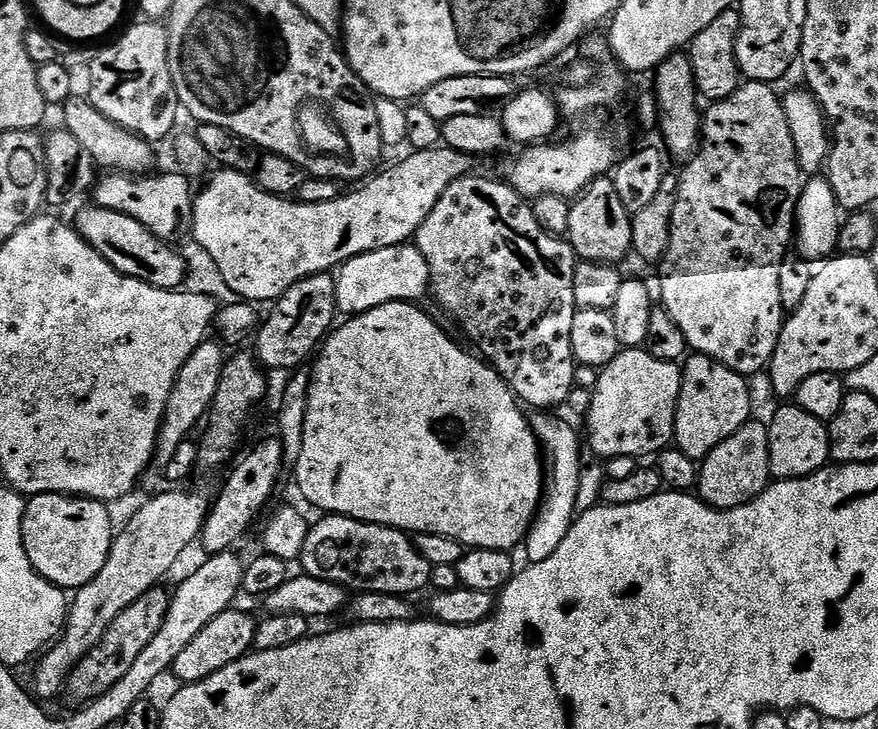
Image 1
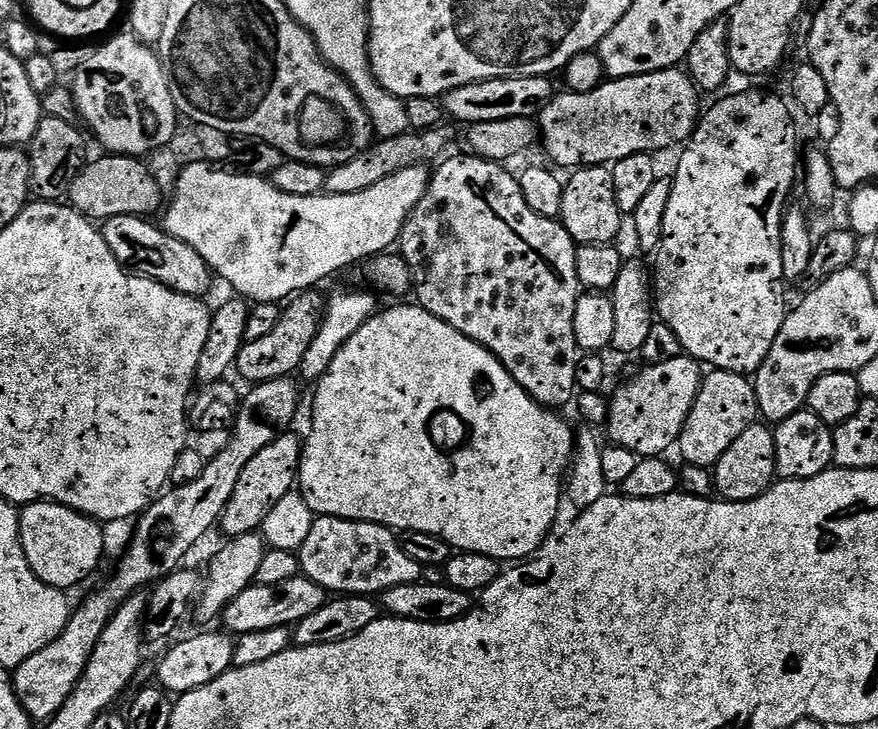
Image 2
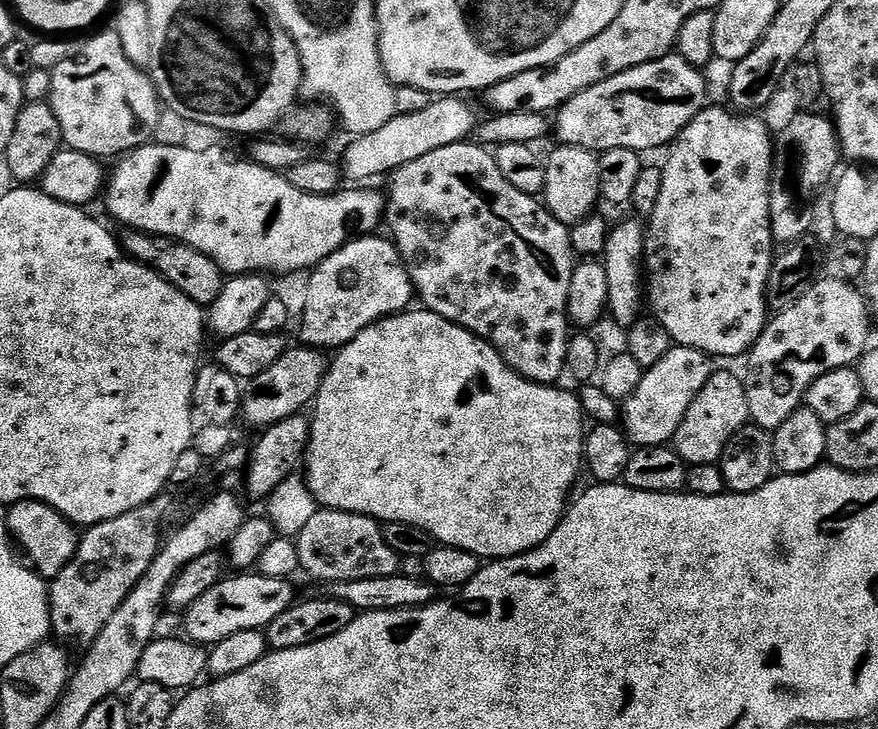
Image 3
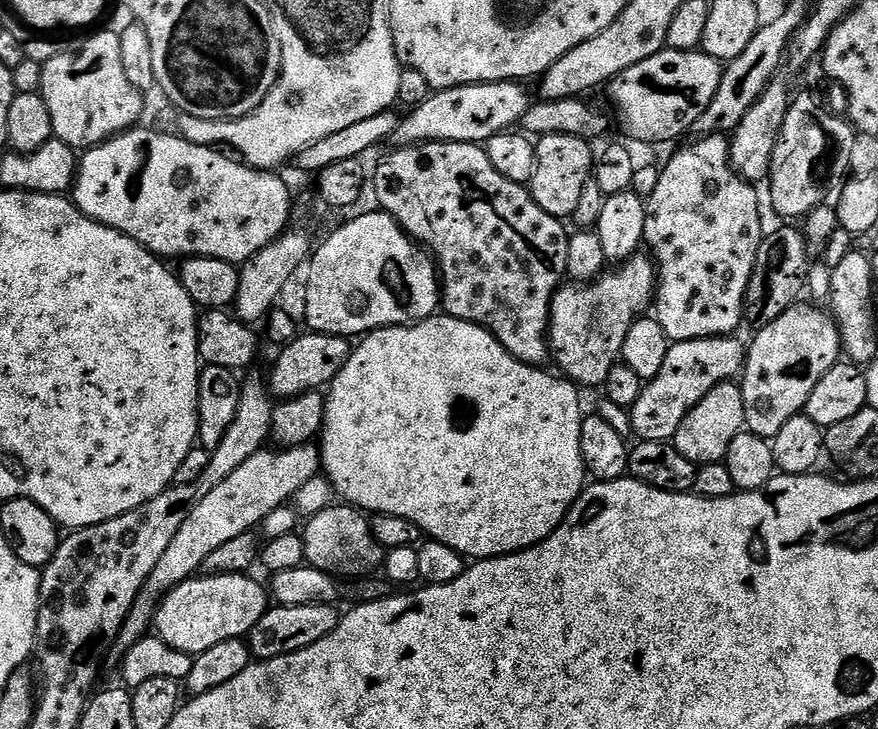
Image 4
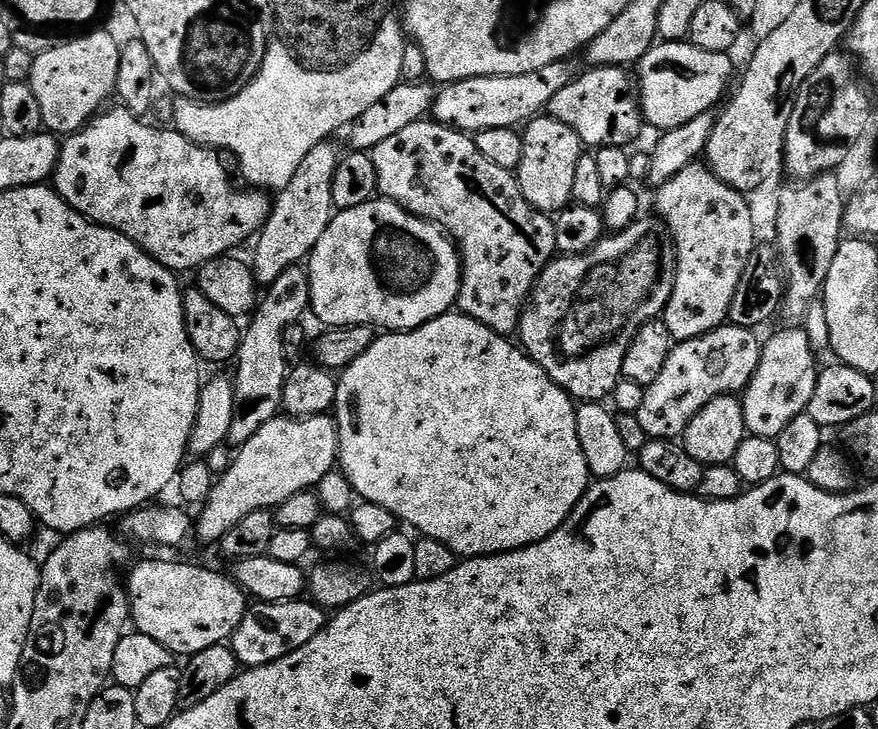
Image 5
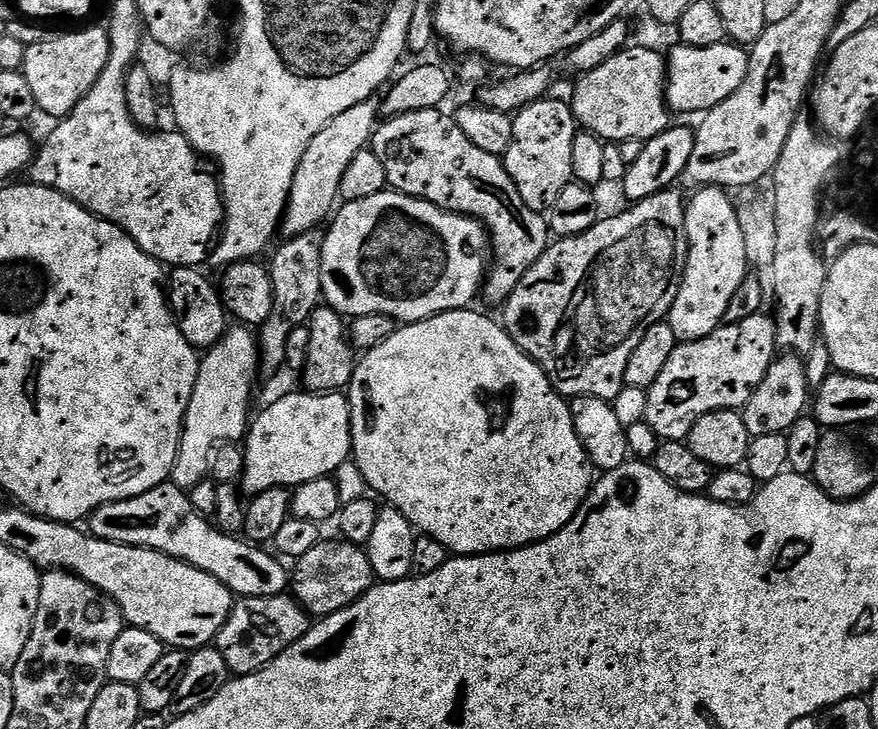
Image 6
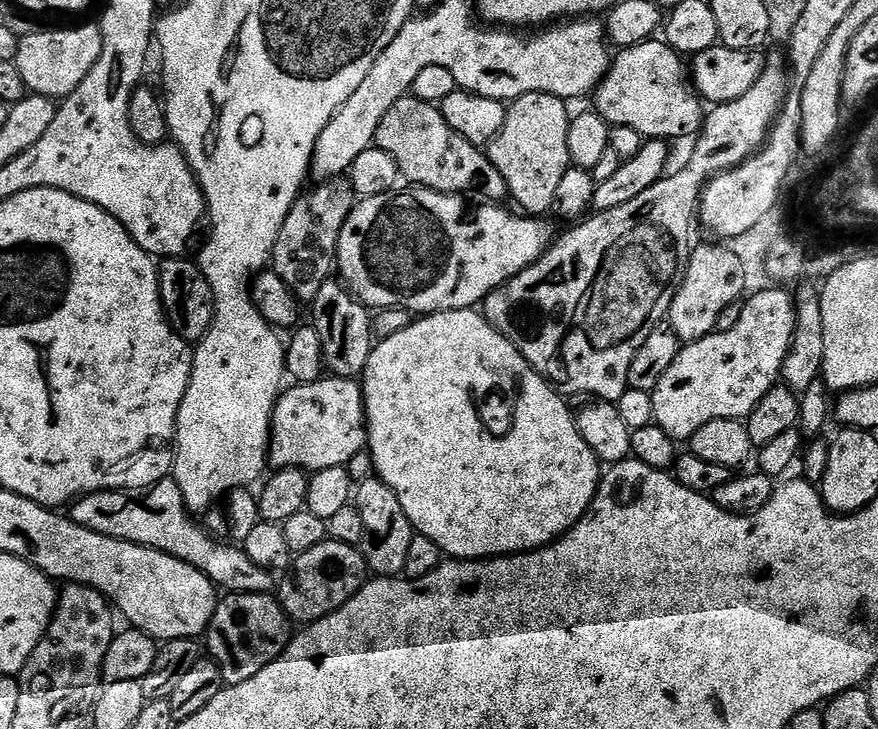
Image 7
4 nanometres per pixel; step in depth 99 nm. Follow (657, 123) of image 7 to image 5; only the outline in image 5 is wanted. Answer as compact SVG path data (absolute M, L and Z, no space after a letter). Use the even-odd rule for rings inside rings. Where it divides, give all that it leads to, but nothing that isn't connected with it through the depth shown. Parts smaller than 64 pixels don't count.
M589 67L581 71L570 86L566 86L554 99L548 104L547 115L558 118L558 122L566 122L574 134L589 149L598 148L628 148L640 136L640 131L645 131L646 121L644 113L640 110L640 94L637 81L633 73L627 67L623 68L597 68Z

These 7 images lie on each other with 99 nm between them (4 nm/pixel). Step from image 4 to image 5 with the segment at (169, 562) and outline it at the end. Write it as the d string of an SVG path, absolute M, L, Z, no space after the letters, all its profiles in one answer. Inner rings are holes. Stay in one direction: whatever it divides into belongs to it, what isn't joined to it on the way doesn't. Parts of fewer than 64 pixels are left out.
M331 415L293 418L275 416L239 449L228 472L219 473L212 493L199 509L194 532L206 543L215 545L227 532L234 530L246 514L254 510L275 510L286 498L315 489L328 472L337 467L340 455L340 431Z

